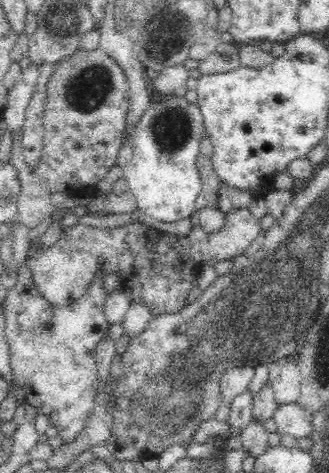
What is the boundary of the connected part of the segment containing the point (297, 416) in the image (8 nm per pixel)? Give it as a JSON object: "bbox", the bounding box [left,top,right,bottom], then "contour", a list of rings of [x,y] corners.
{"bbox":[273,402,313,440],"contour":[[[298,402],[278,405],[273,418],[277,431],[282,435],[290,435],[295,440],[309,438],[313,431],[313,413]]]}

